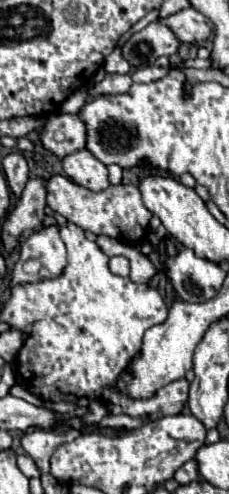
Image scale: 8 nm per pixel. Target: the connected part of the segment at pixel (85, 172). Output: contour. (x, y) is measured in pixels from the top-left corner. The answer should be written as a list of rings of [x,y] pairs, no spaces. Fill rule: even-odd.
[[[82,149],[80,153],[72,153],[62,161],[62,167],[66,175],[78,183],[80,187],[86,187],[90,191],[106,191],[110,187],[108,181],[108,169],[104,163],[100,163],[92,153]]]

